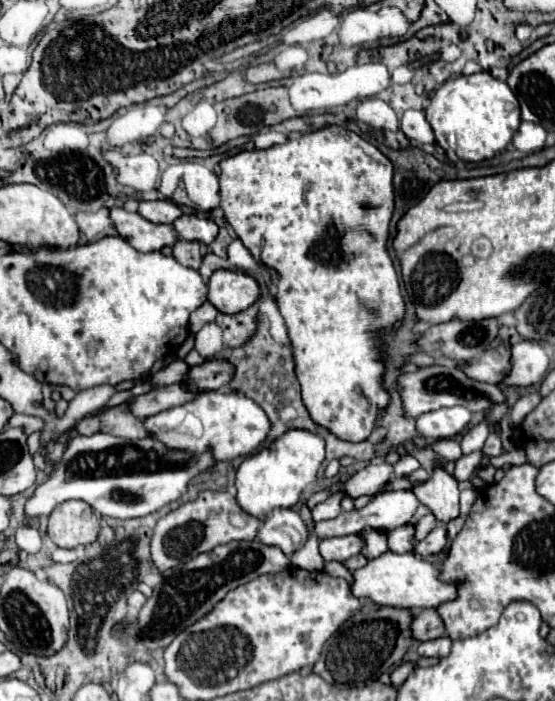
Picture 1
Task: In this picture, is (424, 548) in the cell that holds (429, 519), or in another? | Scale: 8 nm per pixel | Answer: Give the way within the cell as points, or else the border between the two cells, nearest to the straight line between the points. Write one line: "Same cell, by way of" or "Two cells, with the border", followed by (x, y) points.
Two cells, with the border (416, 542), (423, 540), (434, 528), (437, 528), (438, 526), (445, 527)

